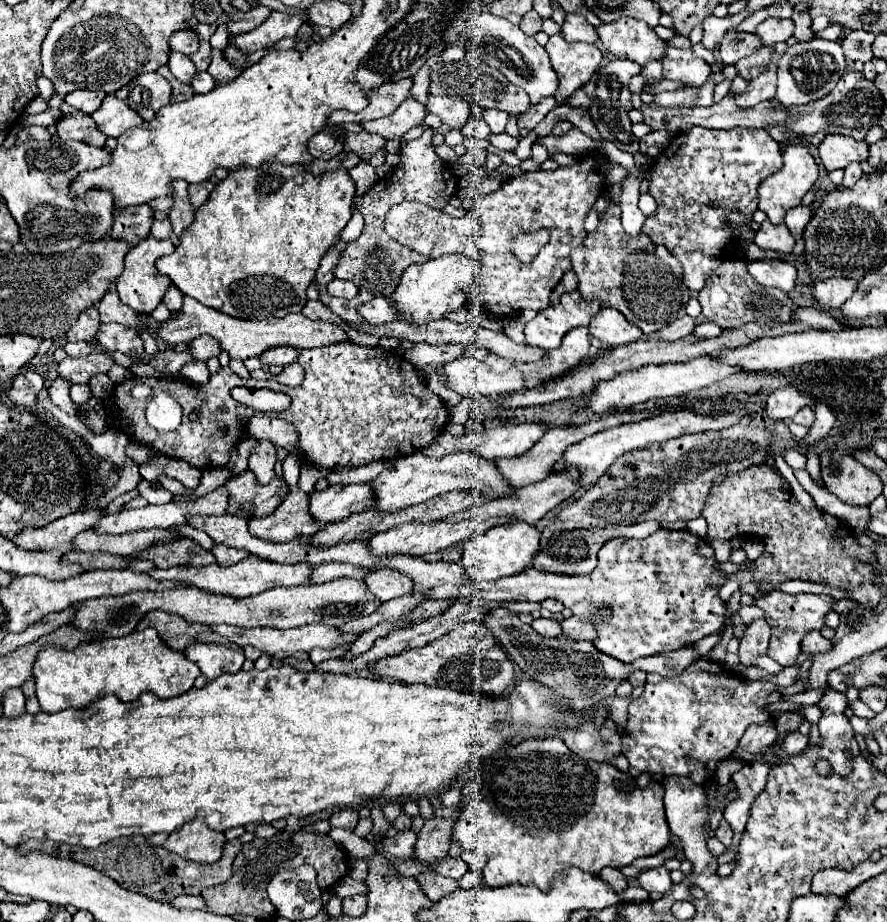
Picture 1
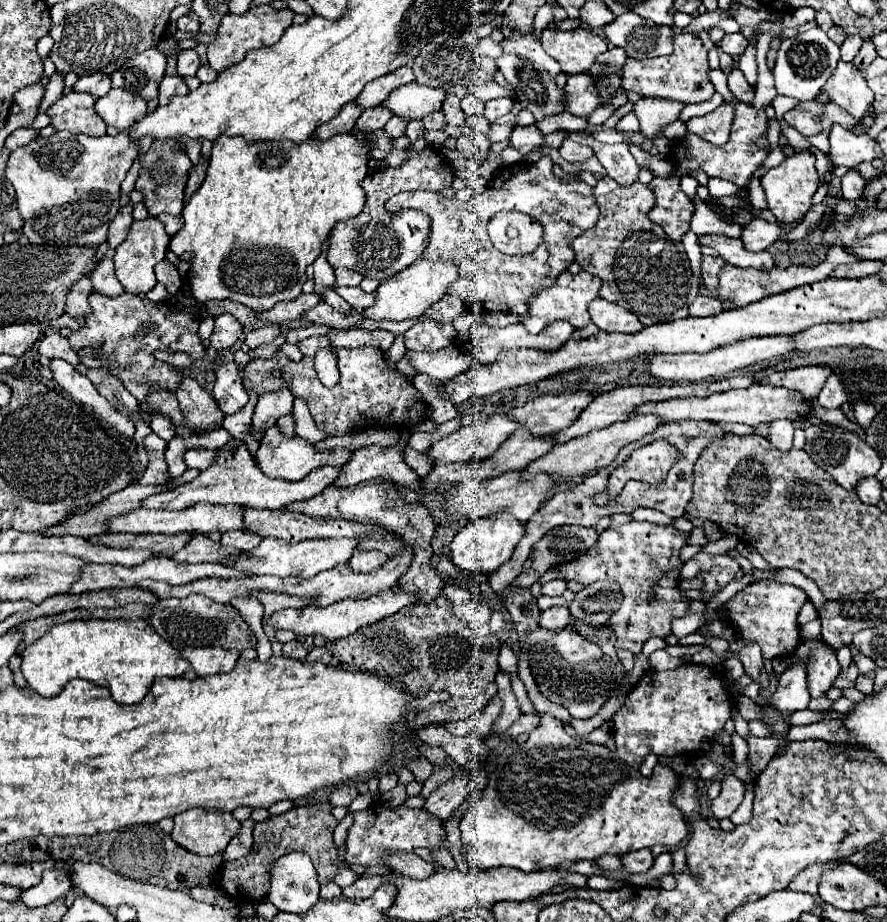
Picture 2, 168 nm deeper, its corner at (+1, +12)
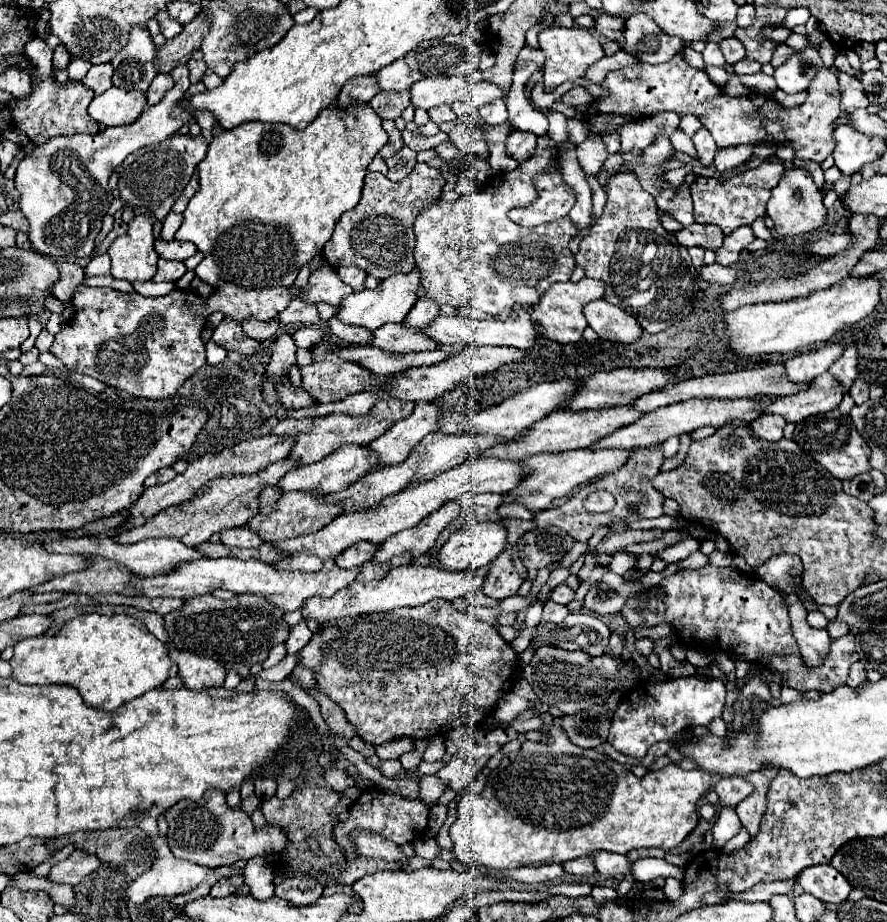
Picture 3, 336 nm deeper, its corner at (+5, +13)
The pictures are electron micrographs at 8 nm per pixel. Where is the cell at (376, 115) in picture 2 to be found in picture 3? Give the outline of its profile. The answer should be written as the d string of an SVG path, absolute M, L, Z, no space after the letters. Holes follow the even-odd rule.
M379 91L371 101L369 105L375 109L375 113L381 117L381 119L397 119L401 117L401 113L411 105L409 103L409 93L403 91L403 93L397 93L397 91Z

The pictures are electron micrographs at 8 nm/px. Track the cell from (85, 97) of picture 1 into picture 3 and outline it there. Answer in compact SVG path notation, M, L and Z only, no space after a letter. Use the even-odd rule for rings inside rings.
M111 63L93 65L93 67L89 69L89 73L81 79L81 83L99 95L99 93L107 91L107 89L113 85L113 83L111 83L111 75L113 75Z

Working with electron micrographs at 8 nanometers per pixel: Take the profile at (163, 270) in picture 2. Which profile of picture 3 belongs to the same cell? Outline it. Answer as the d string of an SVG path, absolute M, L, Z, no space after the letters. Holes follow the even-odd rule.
M159 257L157 273L155 273L153 281L177 281L185 271L187 271L187 267L181 261L171 261L171 259Z

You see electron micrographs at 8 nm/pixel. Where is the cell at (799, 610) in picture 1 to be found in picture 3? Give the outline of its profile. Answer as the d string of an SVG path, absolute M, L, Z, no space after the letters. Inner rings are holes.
M707 563L701 569L683 569L671 577L665 577L661 581L661 587L665 591L665 601L647 591L649 605L643 611L637 603L641 595L627 599L621 609L627 625L637 627L643 623L647 627L653 627L659 623L669 623L679 631L681 641L695 643L699 639L705 639L705 643L717 645L719 651L761 663L773 671L779 671L783 675L783 685L797 691L835 691L837 687L846 684L851 665L859 661L853 635L845 635L831 643L829 657L825 657L819 667L807 671L801 661L797 641L791 635L791 621L783 593L765 581L741 575L729 567L719 569Z

